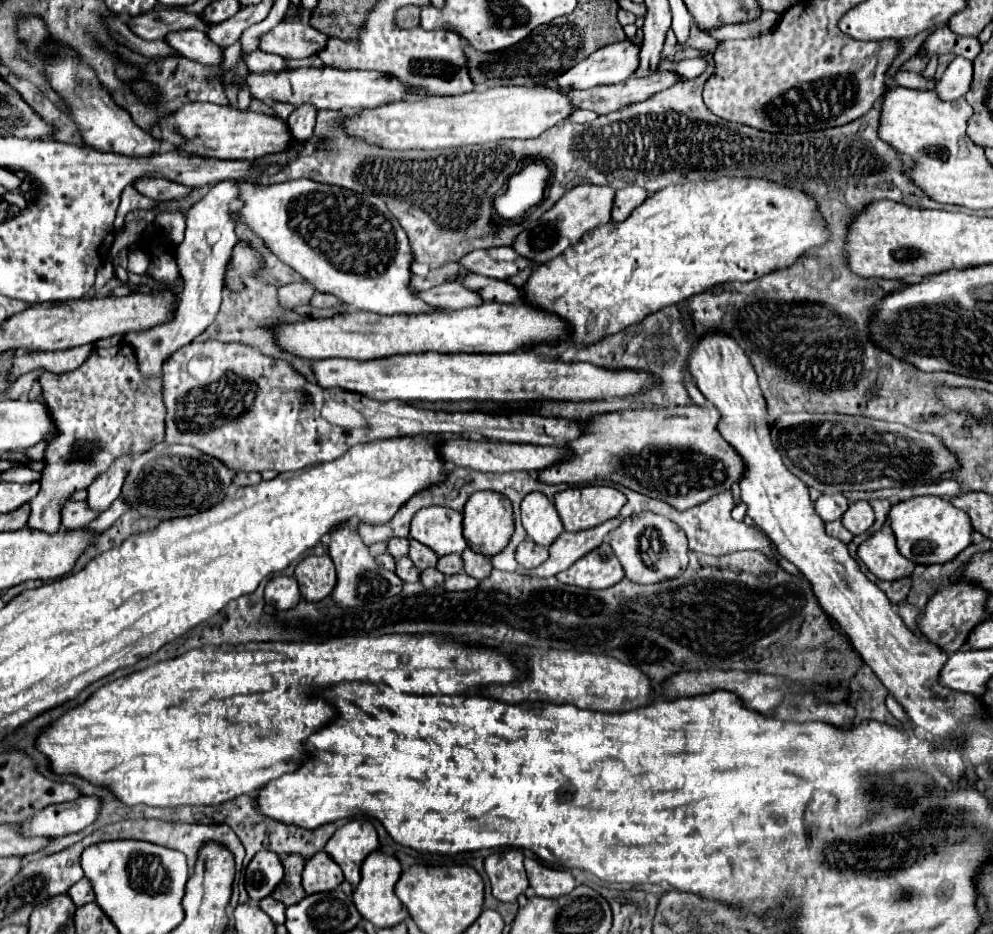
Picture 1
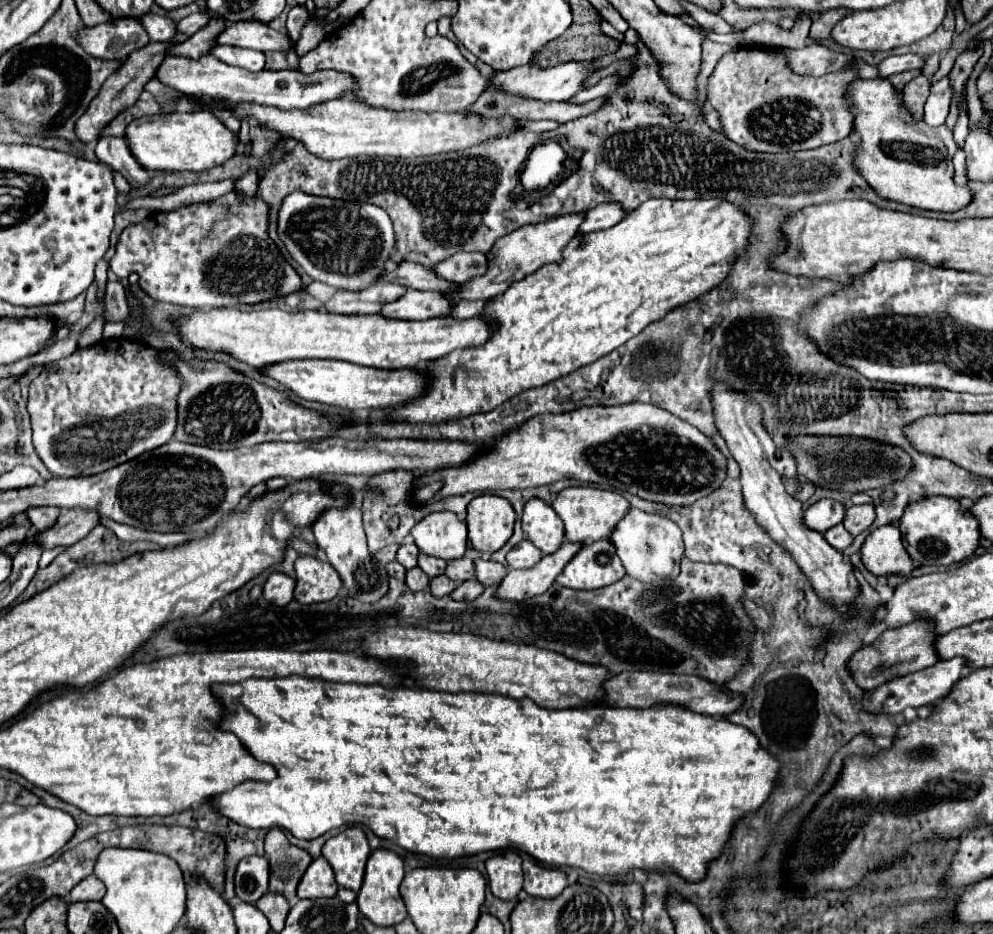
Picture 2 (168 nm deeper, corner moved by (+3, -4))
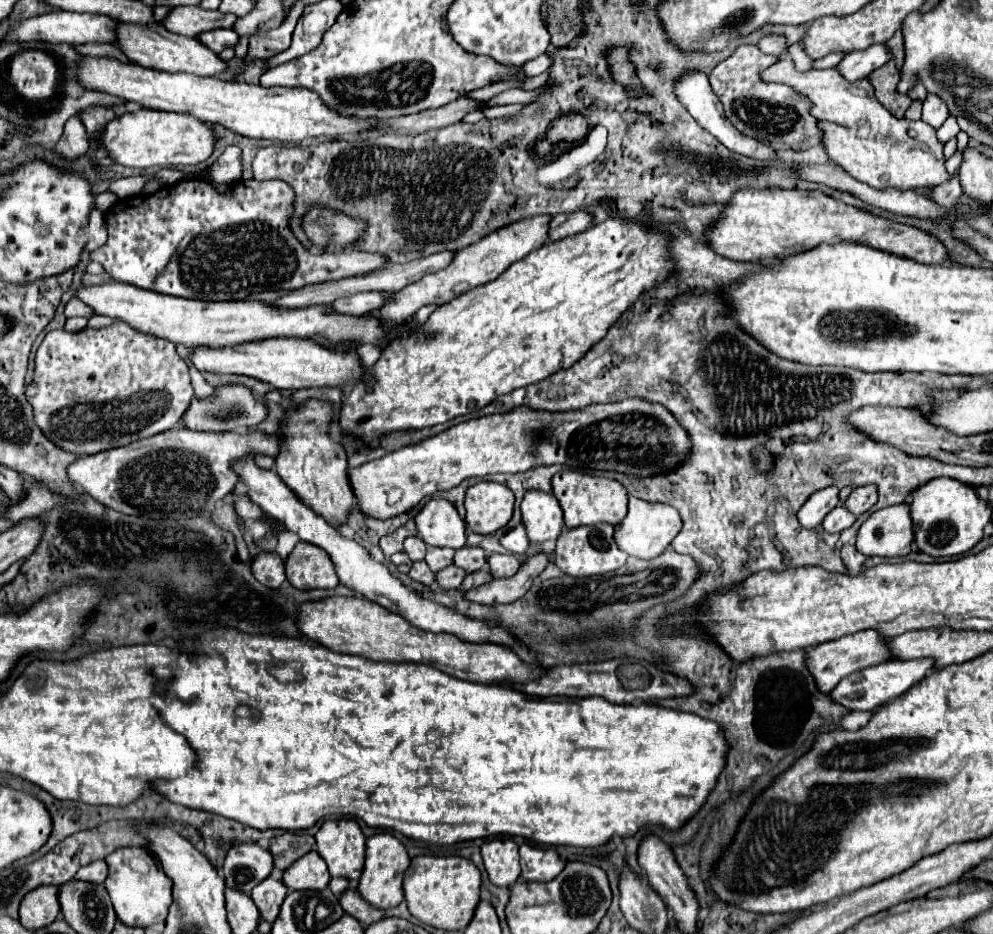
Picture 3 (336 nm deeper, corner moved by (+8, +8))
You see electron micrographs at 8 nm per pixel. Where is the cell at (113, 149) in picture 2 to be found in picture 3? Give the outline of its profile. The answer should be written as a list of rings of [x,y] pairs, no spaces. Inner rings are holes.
[[[90,106],[90,108],[82,110],[80,116],[82,116],[82,122],[86,126],[88,136],[94,138],[114,118],[114,112],[112,112],[112,108],[106,108],[106,106]]]

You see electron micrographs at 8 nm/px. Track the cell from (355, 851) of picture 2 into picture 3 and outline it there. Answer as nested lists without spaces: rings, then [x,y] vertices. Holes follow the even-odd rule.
[[[326,820],[322,828],[316,834],[316,846],[318,854],[328,864],[328,870],[332,876],[342,876],[348,880],[358,880],[360,872],[364,868],[364,834],[356,820]]]

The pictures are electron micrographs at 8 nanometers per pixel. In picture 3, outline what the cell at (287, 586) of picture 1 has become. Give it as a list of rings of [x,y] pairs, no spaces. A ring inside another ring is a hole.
[[[260,552],[252,562],[252,574],[260,584],[280,588],[280,584],[286,580],[284,560],[276,552]]]

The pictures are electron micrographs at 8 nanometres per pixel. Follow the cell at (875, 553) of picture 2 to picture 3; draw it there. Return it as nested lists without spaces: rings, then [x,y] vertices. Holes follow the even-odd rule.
[[[906,504],[876,510],[860,526],[856,536],[856,550],[864,556],[900,558],[910,554],[912,546],[912,518]]]

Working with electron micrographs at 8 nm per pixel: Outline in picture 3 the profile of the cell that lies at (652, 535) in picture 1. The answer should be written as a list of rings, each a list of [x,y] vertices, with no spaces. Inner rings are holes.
[[[630,498],[628,502],[628,514],[626,518],[616,526],[614,538],[620,550],[624,550],[630,556],[642,558],[642,560],[652,560],[656,556],[660,556],[672,542],[672,538],[680,532],[682,528],[682,520],[678,516],[678,512],[668,506],[668,504],[652,504],[652,502],[644,502],[640,498]]]

